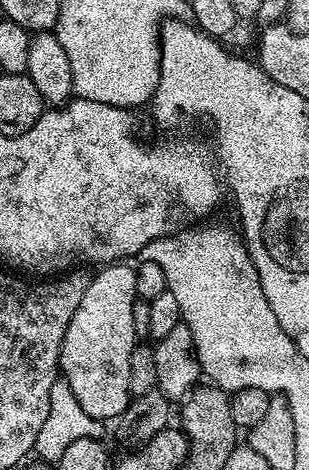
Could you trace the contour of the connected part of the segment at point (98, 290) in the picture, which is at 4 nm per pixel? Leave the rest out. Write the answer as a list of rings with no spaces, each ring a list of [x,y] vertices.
[[[106,264],[99,270],[102,271],[91,277],[84,296],[80,296],[80,308],[76,308],[64,332],[58,369],[61,381],[72,388],[80,408],[84,408],[88,416],[118,420],[132,399],[128,388],[128,364],[132,364],[136,345],[132,304],[138,293],[134,271],[129,265]]]

